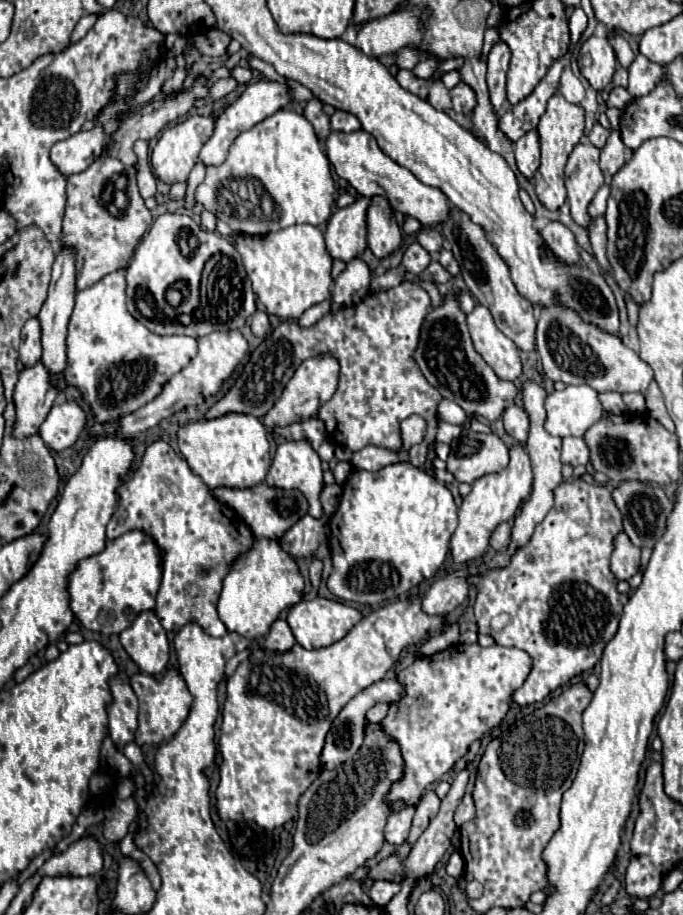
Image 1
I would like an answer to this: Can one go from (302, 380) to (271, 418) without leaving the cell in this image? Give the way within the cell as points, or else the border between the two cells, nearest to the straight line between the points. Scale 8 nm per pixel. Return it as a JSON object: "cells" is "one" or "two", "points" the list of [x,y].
{"cells":"one","points":[[286,404]]}

